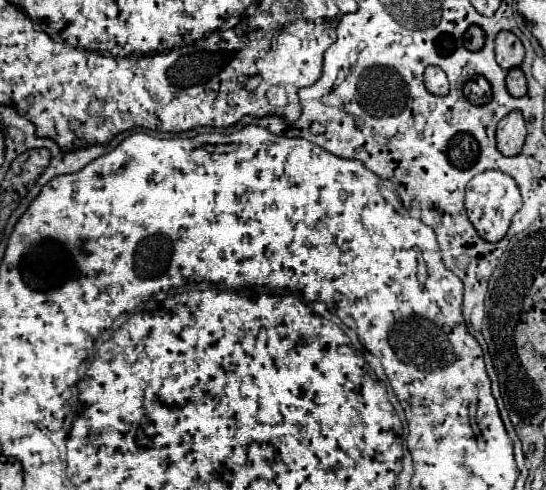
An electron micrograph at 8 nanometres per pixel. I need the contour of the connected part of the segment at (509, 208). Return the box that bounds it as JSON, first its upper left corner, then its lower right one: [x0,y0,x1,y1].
[465,169,521,243]

